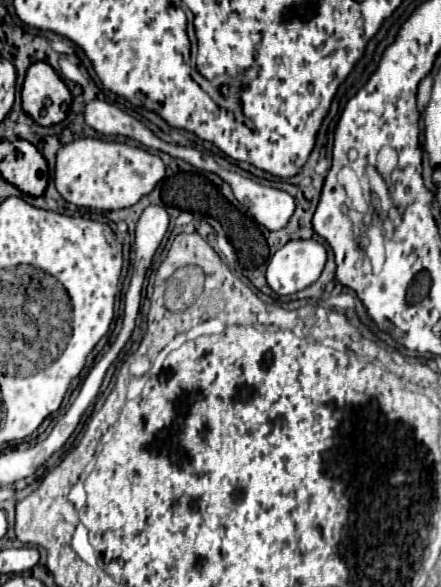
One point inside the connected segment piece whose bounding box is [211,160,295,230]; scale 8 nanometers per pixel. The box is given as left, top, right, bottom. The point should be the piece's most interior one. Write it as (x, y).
(271, 208)

